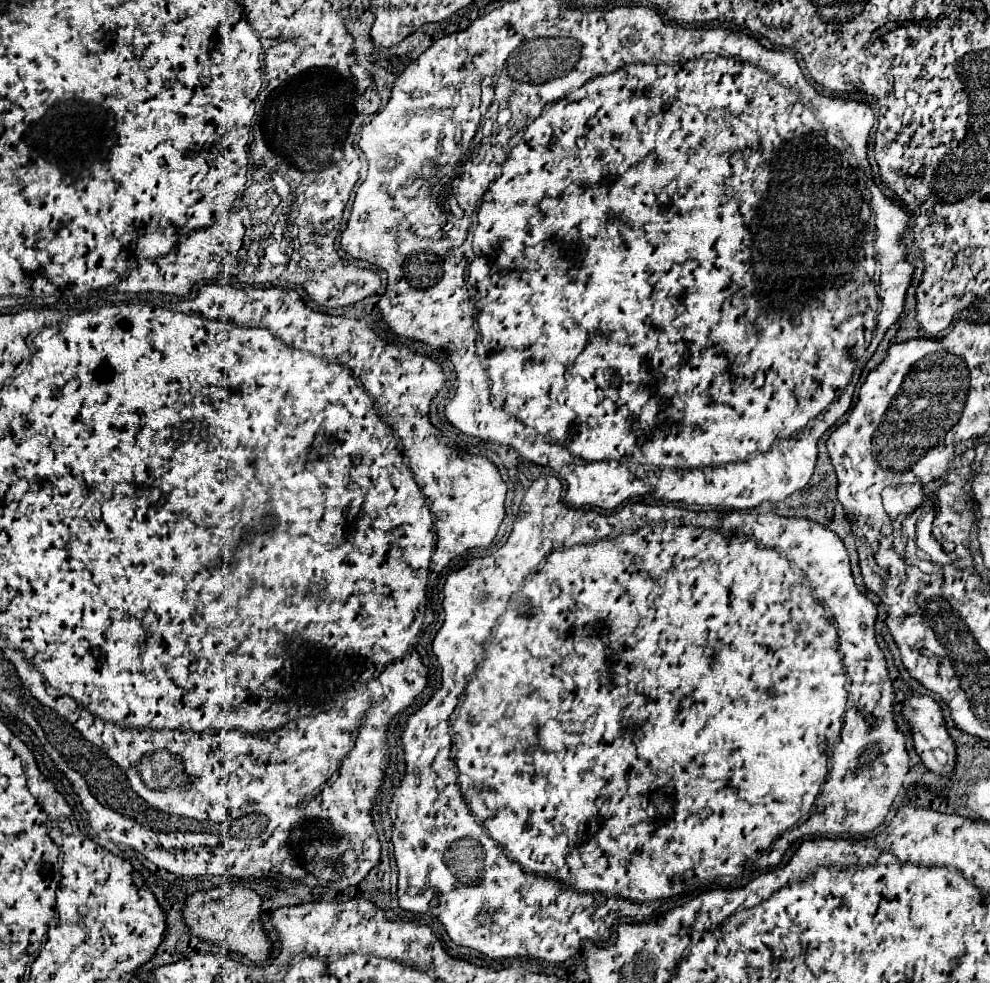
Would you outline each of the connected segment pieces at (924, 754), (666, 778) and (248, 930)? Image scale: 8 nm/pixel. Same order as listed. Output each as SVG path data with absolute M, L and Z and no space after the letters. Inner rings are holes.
M911 696L909 700L903 702L903 720L909 724L913 732L915 752L921 756L923 764L937 774L951 772L955 766L955 744L945 728L945 720L941 716L939 704L931 696Z
M541 476L527 490L519 506L517 520L513 524L513 532L507 538L505 546L493 552L491 556L469 560L463 568L455 570L447 578L443 586L445 622L433 640L433 654L441 664L443 684L441 690L437 690L433 698L419 712L407 718L403 730L407 774L401 786L393 794L389 816L393 822L391 840L399 868L399 890L397 890L399 906L409 912L429 912L435 918L439 918L439 922L445 926L449 938L455 944L483 952L489 958L529 956L559 964L577 954L581 940L593 940L593 942L605 940L609 936L611 924L617 918L649 917L655 911L655 906L651 904L655 900L665 900L671 896L679 896L683 892L693 892L695 886L699 886L707 878L737 876L743 872L747 862L755 862L755 866L771 866L771 846L783 834L795 834L795 840L807 836L835 838L843 834L867 834L883 824L887 810L893 804L899 788L903 786L905 774L909 772L905 736L897 730L891 712L895 692L885 668L883 652L875 642L875 620L879 620L879 610L885 610L887 614L887 604L882 600L880 605L881 598L879 598L879 604L875 608L875 604L857 590L851 570L853 562L850 562L847 548L843 546L837 534L833 534L821 524L815 524L813 520L783 518L777 514L763 514L763 518L749 516L745 520L743 530L745 534L755 538L751 540L739 532L717 532L709 528L681 526L683 516L685 510L677 506L627 504L623 510L615 512L613 516L601 516L591 509L567 508L565 504L561 504L559 478ZM645 522L675 522L675 526L673 524L645 526Z
M213 888L213 890L201 890L191 894L183 904L183 920L189 928L191 936L197 936L199 940L221 944L229 952L241 954L253 962L261 962L269 956L271 942L261 928L259 922L261 914L261 896L251 888Z

